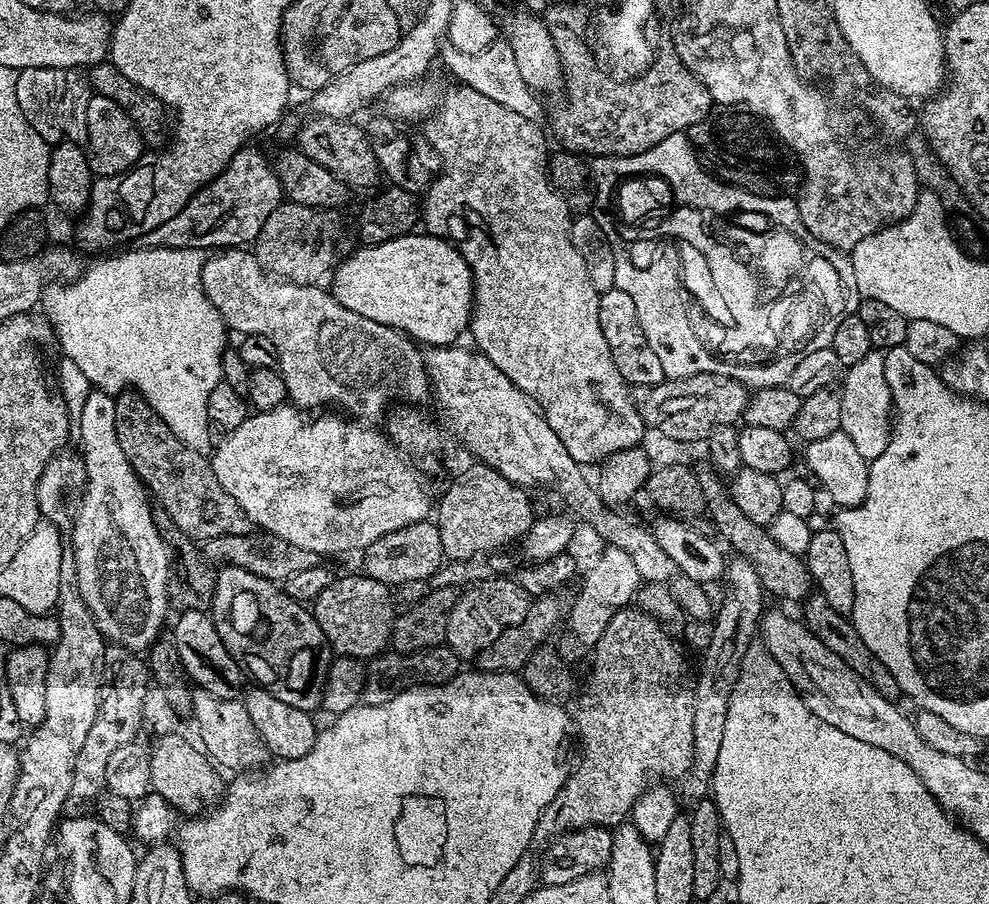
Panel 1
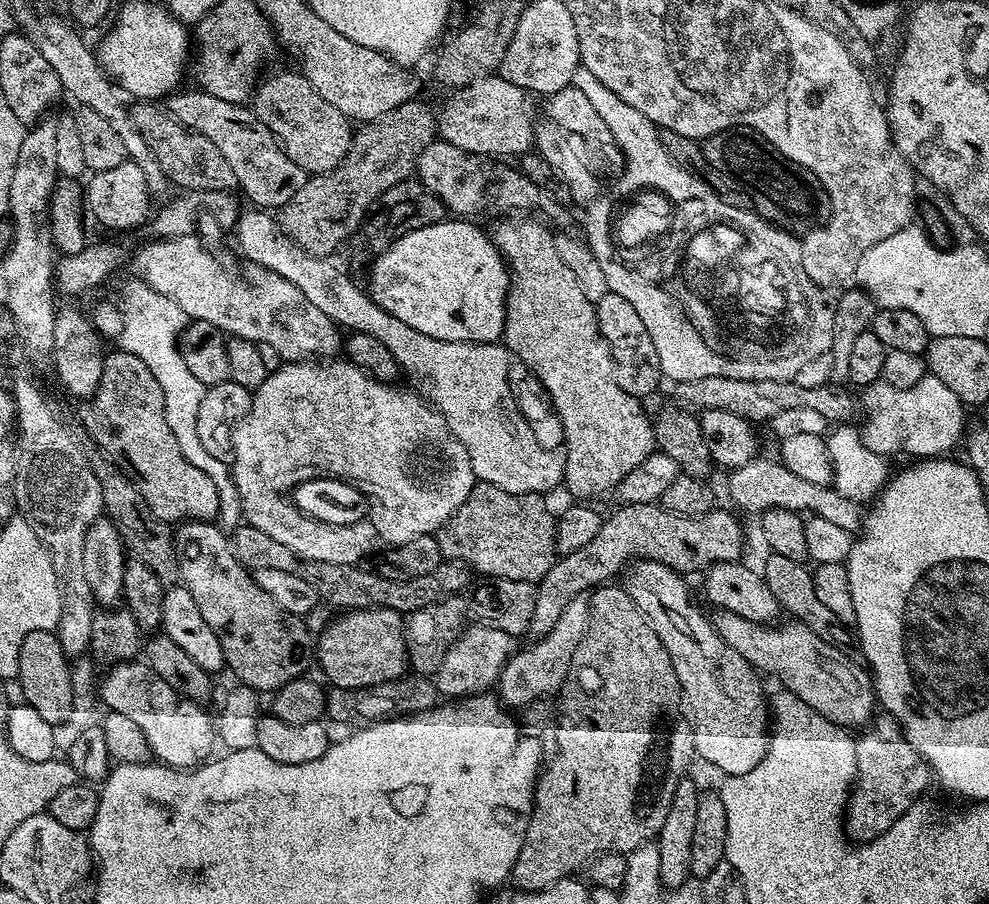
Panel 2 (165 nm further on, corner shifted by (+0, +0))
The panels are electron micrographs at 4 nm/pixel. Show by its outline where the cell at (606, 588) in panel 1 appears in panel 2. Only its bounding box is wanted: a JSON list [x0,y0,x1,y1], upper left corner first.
[496,596,591,710]

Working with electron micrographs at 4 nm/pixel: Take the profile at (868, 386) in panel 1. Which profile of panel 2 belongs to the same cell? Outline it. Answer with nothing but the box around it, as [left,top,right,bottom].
[862,374,966,458]

